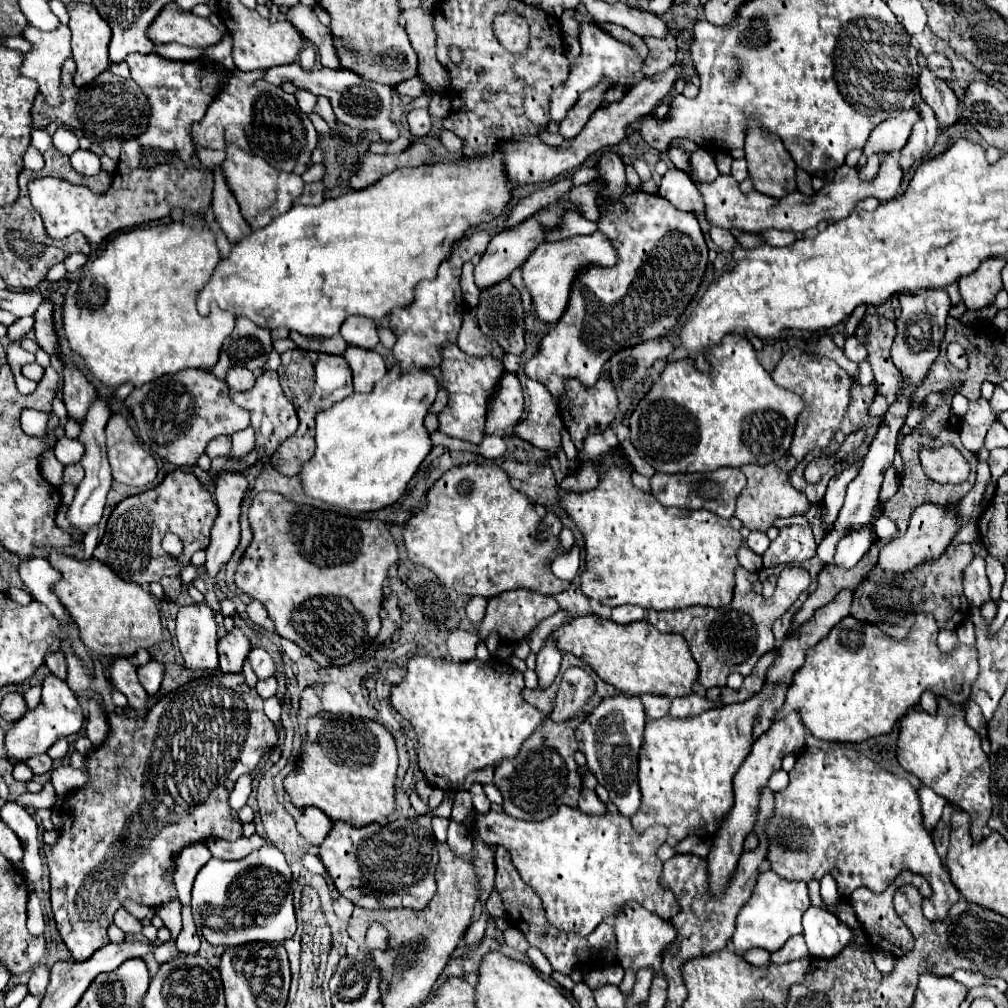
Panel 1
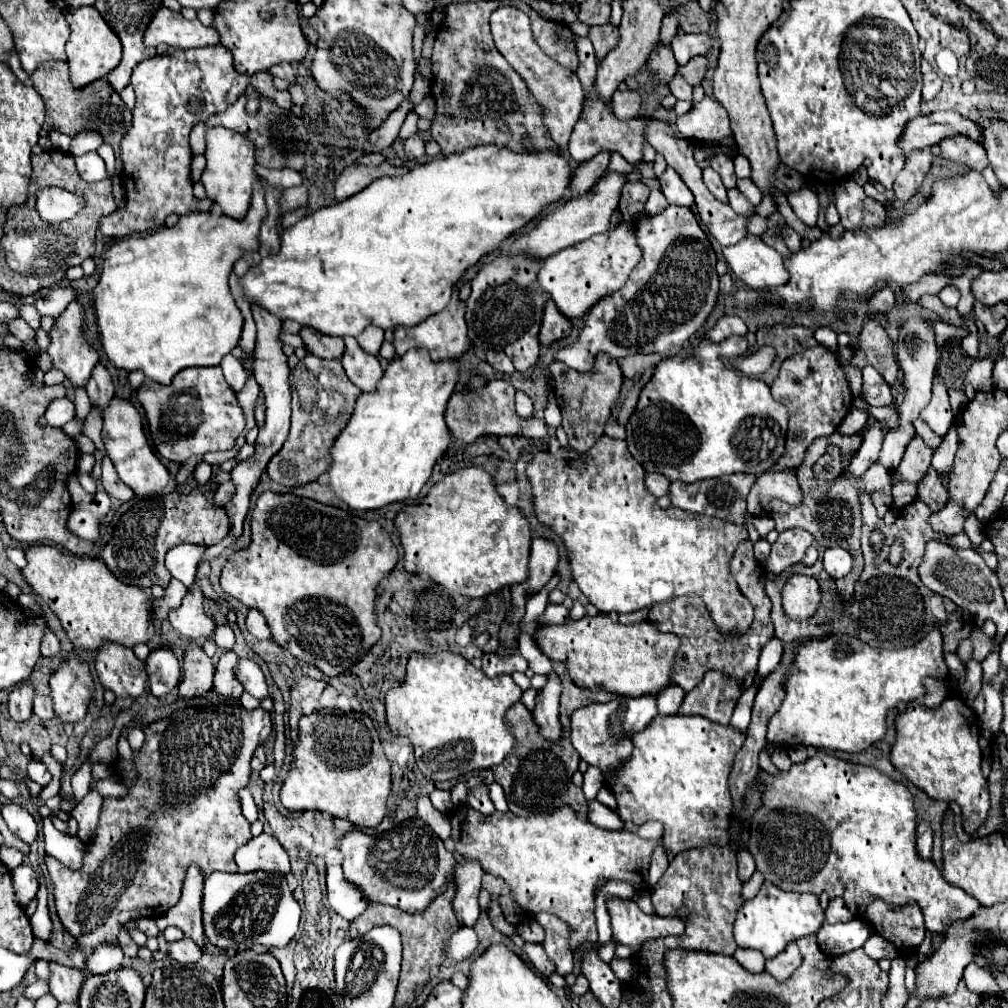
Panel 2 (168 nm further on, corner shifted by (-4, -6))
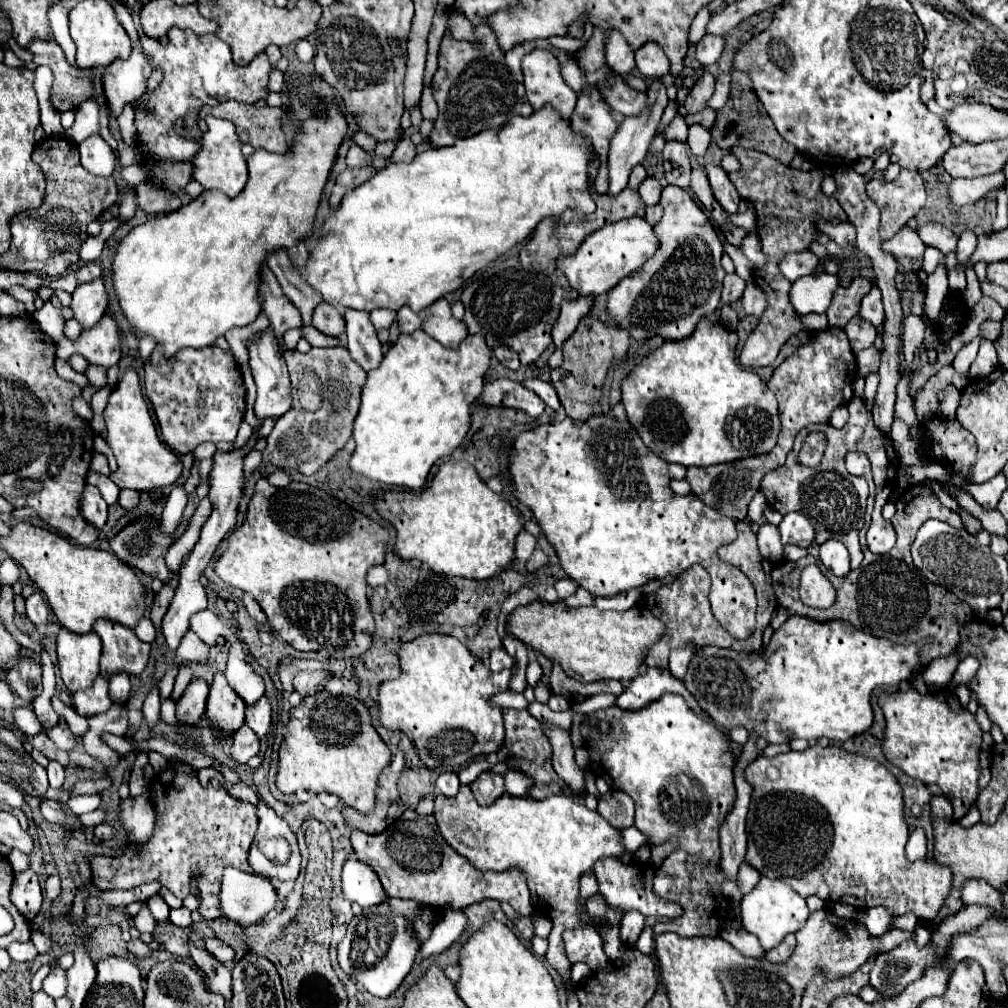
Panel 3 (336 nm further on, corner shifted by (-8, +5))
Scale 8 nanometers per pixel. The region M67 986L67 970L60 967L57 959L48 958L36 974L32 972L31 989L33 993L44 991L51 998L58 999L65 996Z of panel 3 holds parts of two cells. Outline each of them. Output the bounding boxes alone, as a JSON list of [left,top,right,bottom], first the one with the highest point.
[[43,958,68,998],[31,961,51,993]]

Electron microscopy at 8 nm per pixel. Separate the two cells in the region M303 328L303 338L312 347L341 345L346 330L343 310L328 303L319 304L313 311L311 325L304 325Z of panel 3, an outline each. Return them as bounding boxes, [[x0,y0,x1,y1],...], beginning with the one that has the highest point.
[[311,303,346,338],[303,325,343,347]]

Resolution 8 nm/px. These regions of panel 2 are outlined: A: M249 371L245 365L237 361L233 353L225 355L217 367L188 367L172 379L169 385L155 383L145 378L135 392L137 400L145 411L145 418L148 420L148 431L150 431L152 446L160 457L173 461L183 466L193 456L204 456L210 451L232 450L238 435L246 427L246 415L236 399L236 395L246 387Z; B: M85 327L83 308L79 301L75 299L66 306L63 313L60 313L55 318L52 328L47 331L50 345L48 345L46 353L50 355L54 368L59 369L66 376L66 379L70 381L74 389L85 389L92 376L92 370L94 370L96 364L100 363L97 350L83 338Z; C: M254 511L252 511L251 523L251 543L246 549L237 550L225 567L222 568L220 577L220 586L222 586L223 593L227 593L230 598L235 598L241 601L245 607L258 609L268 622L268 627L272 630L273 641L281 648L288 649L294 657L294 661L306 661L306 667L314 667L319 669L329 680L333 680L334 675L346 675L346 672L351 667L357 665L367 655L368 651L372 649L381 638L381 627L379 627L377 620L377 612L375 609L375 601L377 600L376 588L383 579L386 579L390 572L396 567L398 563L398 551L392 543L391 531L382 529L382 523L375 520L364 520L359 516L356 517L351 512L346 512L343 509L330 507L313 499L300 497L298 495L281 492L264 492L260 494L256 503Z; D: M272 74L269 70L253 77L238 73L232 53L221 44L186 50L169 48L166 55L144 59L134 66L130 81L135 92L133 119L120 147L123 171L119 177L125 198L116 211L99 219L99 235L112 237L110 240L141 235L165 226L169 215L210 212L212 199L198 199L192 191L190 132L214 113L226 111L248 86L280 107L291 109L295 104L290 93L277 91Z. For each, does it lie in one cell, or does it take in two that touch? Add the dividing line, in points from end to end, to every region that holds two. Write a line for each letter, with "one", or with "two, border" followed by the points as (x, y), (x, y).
A: two, border (220, 366), (224, 380), (237, 393)
B: one
C: one
D: one

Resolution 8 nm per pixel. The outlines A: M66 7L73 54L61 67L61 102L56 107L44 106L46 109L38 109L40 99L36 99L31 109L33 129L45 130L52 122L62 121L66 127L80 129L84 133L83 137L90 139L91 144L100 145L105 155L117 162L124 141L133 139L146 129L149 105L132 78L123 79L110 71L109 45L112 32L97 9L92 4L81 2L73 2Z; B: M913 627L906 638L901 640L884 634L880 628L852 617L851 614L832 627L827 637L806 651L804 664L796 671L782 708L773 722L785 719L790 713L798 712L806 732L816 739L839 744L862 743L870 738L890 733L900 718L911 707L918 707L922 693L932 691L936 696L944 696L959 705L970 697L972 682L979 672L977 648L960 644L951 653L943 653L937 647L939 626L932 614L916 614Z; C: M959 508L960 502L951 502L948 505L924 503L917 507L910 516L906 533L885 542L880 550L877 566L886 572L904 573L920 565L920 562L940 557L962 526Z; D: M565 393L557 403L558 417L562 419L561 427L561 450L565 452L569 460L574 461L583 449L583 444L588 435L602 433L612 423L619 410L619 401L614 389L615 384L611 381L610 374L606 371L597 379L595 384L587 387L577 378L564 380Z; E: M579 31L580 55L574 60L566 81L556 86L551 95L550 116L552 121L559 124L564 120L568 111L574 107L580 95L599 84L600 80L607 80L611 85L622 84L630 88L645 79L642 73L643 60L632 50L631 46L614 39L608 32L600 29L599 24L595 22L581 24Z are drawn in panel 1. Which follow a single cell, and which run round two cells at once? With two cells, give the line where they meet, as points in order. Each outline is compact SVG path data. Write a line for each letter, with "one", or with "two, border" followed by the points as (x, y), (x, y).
A: two, border (72, 58), (74, 63), (72, 81), (78, 86), (85, 84), (108, 67)
B: one
C: one
D: two, border (563, 424), (569, 432), (571, 442), (578, 450)
E: one

